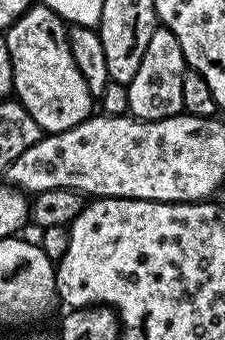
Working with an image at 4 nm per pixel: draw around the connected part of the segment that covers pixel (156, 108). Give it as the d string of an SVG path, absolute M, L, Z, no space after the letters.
M158 25L155 32L151 32L151 41L147 43L147 52L143 52L143 61L135 72L135 80L128 84L127 100L129 101L128 113L134 118L141 118L145 122L154 122L164 118L174 118L183 111L183 76L186 72L183 48L179 48L179 40L175 40L175 32L166 26Z

